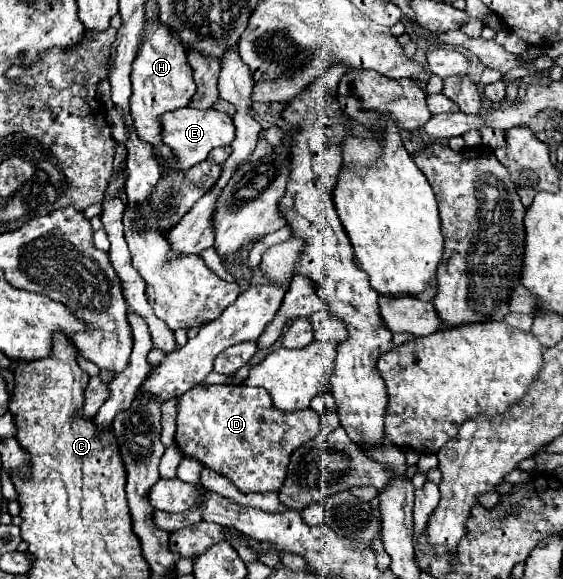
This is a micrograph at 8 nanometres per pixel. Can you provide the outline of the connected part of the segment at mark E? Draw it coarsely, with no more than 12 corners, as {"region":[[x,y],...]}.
{"region":[[192,107],[162,115],[178,169],[236,137],[232,117]]}

